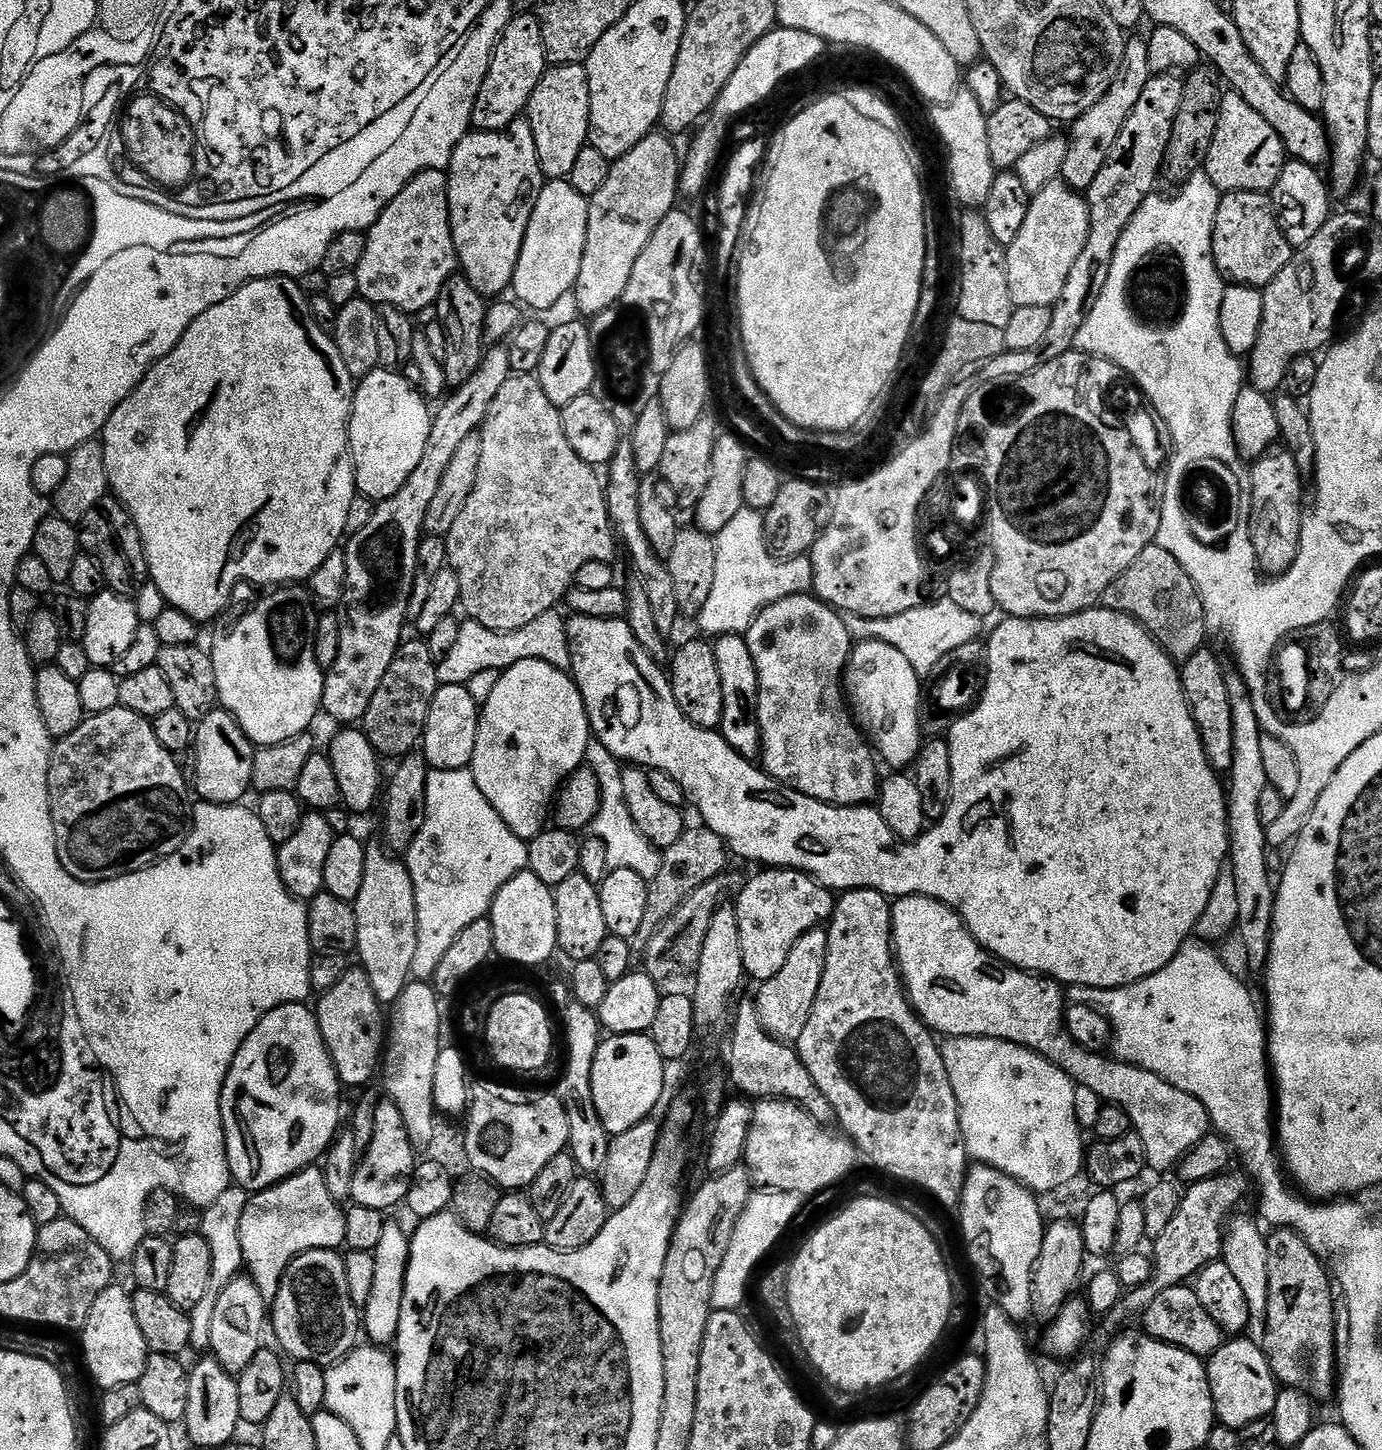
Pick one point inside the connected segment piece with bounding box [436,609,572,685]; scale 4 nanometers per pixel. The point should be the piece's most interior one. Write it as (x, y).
(545, 639)

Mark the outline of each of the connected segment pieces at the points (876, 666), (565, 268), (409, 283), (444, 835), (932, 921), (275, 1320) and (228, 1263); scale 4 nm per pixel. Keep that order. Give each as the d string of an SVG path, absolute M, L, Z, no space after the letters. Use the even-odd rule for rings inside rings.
M877 640L859 641L848 657L848 667L844 669L842 687L847 703L850 705L852 719L856 721L857 728L864 733L869 745L874 749L875 755L881 761L889 764L889 769L904 770L907 766L915 765L916 755L922 747L922 711L920 712L920 688L922 678L906 662L906 657L894 646L886 646L886 642Z
M567 179L547 181L541 188L510 285L511 291L516 291L515 299L525 309L533 308L533 313L544 314L540 312L554 307L575 289L586 246L588 202L589 197L578 194Z
M447 171L420 172L388 203L366 233L366 251L355 271L360 296L377 306L389 304L413 314L435 305L446 282L457 272Z
M471 767L432 770L426 778L422 830L408 848L406 863L414 882L418 918L418 950L414 950L411 979L428 982L458 934L473 922L485 919L498 890L527 869L528 846L486 802Z
M901 896L892 906L892 951L898 975L903 983L906 999L920 1022L933 1033L944 1038L958 1036L981 1036L1021 1044L1032 1052L1047 1056L1048 1061L1058 1066L1079 1087L1094 1090L1104 1104L1113 1104L1126 1110L1132 1131L1142 1138L1148 1155L1147 1167L1156 1172L1168 1172L1177 1167L1184 1155L1190 1152L1202 1138L1209 1135L1210 1121L1206 1106L1190 1094L1178 1090L1158 1074L1133 1064L1123 1063L1115 1058L1107 1060L1100 1052L1087 1052L1078 1046L1067 1034L1063 1021L1066 1011L1065 989L1047 976L1021 972L1018 968L1001 966L970 934L955 910L925 896Z
M319 1248L313 1252L302 1254L298 1258L294 1258L294 1262L290 1262L290 1266L286 1270L286 1274L282 1278L282 1282L278 1286L278 1294L276 1299L270 1304L270 1332L276 1335L276 1340L279 1351L285 1357L293 1356L293 1361L299 1362L305 1360L306 1362L314 1362L321 1366L331 1366L338 1363L339 1360L344 1359L353 1348L357 1347L359 1336L362 1336L362 1312L354 1306L354 1302L350 1298L350 1289L346 1286L346 1266L344 1265L344 1256L339 1251L329 1250L327 1248Z
M229 1186L224 1193L212 1203L209 1208L203 1209L204 1217L200 1234L206 1238L206 1246L210 1246L210 1290L198 1306L190 1309L192 1321L190 1322L190 1345L197 1348L200 1354L207 1353L210 1349L210 1329L214 1318L214 1306L220 1297L220 1291L235 1276L245 1271L244 1259L242 1258L242 1210L246 1210L250 1199L250 1193L239 1186Z

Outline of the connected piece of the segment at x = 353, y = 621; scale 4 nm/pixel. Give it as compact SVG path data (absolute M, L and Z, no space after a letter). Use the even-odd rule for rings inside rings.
M489 347L480 359L476 373L455 389L440 409L435 409L430 438L426 438L426 454L422 454L418 470L410 474L406 486L402 486L398 494L379 501L366 526L349 535L343 545L346 588L340 616L338 658L334 658L334 666L326 669L322 705L323 715L333 716L340 726L363 721L371 698L394 661L408 620L408 603L416 577L416 551L424 532L426 506L434 499L438 482L442 482L446 465L454 459L459 444L466 442L468 436L477 435L494 402L494 394L506 386L512 375L507 347Z

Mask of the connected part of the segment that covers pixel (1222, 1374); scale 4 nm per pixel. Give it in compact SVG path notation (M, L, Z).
M1232 1338L1223 1344L1213 1356L1207 1357L1208 1381L1212 1391L1212 1401L1216 1407L1219 1423L1237 1430L1271 1417L1276 1409L1278 1381L1263 1347L1252 1340Z

